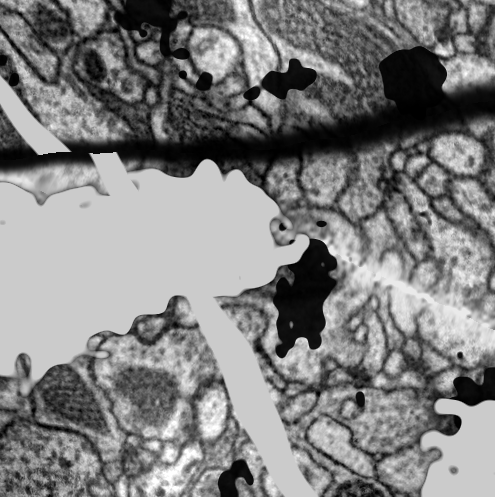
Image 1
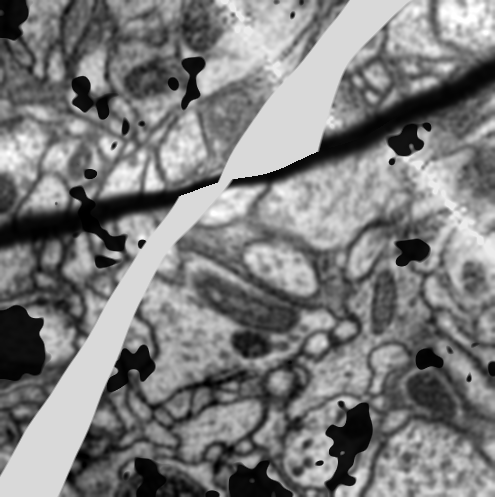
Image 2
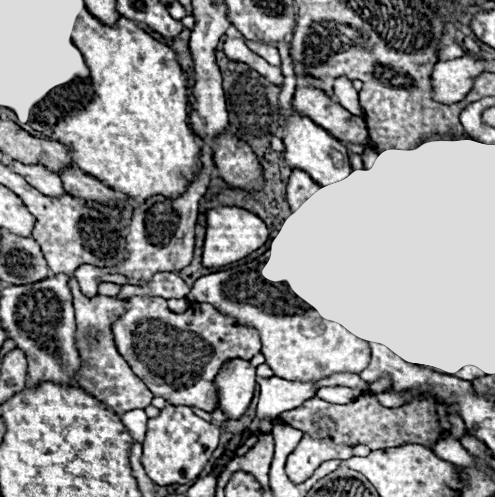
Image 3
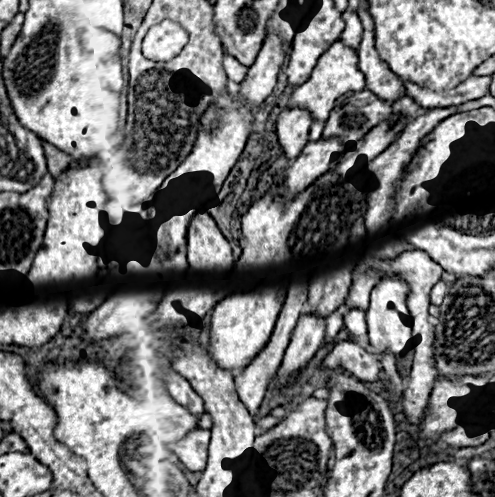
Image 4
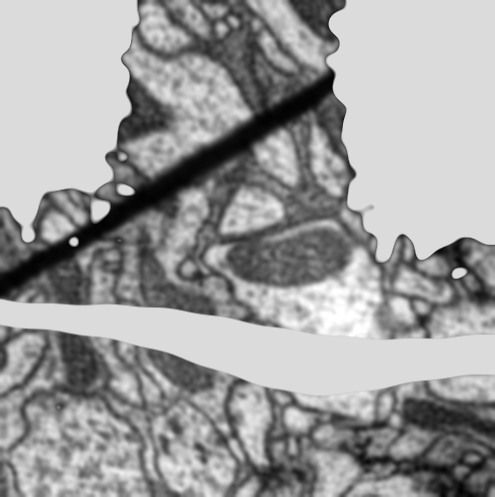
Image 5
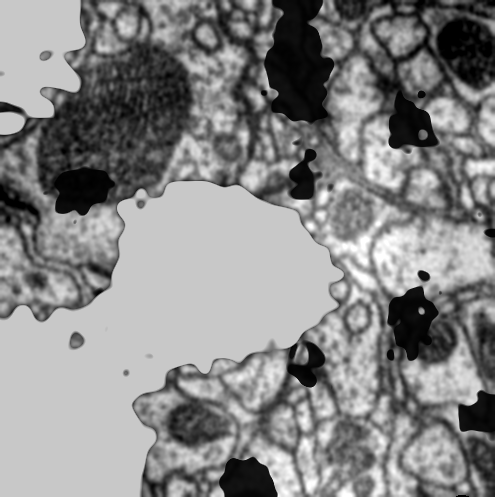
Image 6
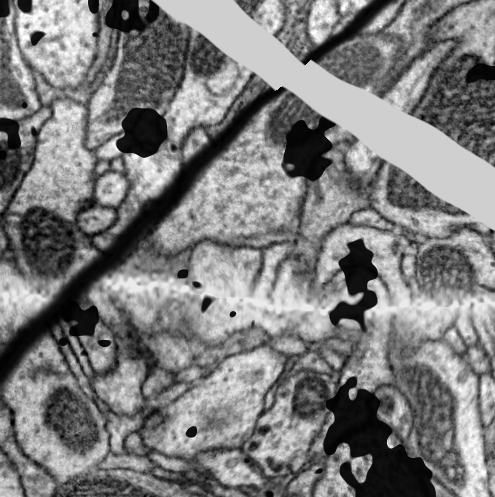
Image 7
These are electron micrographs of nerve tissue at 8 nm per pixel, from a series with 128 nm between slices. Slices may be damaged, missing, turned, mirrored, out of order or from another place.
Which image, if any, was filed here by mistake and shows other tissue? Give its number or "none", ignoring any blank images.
6

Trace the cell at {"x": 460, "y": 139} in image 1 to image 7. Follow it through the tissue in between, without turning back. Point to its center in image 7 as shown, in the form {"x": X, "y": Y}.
{"x": 50, "y": 250}

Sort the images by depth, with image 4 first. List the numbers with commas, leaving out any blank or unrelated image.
4, 7, 2, 5, 3, 1

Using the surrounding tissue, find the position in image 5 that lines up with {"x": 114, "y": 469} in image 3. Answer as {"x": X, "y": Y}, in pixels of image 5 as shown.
{"x": 129, "y": 470}

